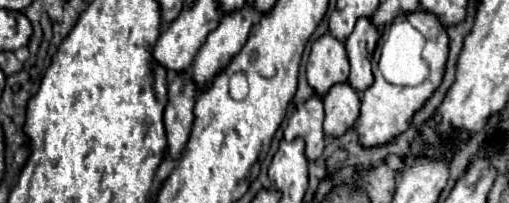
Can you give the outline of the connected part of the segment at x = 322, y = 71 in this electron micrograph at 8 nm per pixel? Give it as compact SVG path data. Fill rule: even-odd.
M331 34L317 38L311 46L307 62L307 82L319 98L323 98L329 88L337 82L347 82L349 78L349 60L345 46L335 40Z

